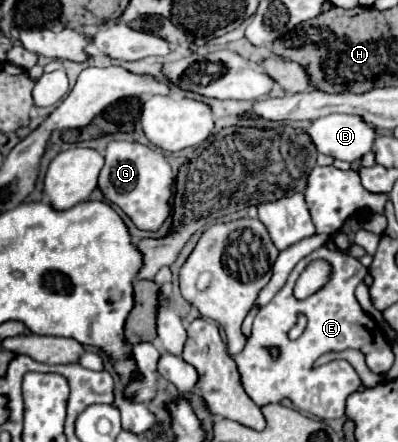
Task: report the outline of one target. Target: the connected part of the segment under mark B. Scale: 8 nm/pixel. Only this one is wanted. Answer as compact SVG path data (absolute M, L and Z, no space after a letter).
M339 113L315 119L311 127L307 127L307 133L311 135L319 153L349 163L369 153L377 139L377 127L371 127L371 123L363 123L359 115Z

